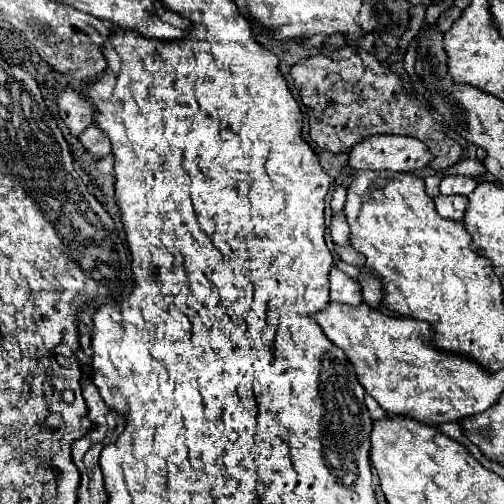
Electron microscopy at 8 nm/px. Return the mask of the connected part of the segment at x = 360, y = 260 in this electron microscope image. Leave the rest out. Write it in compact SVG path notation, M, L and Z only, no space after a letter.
M351 246L349 248L335 248L339 252L339 258L347 264L353 264L353 266L363 266L365 264L365 258L363 254L359 254L357 250L353 250Z

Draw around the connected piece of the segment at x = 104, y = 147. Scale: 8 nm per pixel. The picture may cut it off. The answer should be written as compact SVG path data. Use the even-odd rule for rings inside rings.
M93 124L89 126L89 130L85 130L81 136L79 136L79 142L83 144L83 148L95 158L95 160L103 160L109 152L111 152L111 142L109 138L97 130Z

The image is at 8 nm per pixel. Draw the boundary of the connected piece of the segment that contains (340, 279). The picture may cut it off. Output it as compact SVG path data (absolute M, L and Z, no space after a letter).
M333 268L329 274L329 280L331 280L331 300L333 302L341 302L349 306L359 306L363 302L361 284L345 276L341 270Z

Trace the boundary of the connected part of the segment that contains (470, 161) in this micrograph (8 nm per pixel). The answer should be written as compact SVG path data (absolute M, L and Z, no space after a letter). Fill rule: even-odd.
M467 158L467 160L455 164L453 168L445 170L445 174L465 174L465 176L479 176L483 172L487 172L485 166L479 160L475 160L475 158Z

